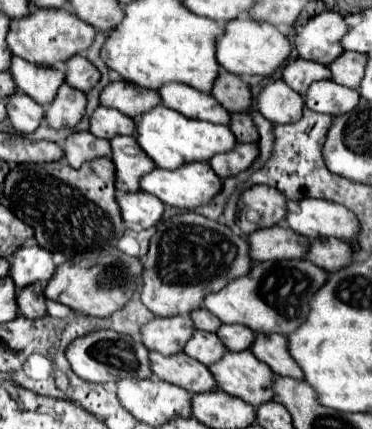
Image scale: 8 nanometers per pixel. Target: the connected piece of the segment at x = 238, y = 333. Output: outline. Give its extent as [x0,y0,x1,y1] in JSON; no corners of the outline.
[217,324,253,352]

